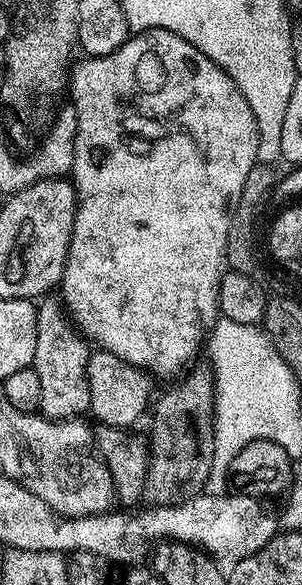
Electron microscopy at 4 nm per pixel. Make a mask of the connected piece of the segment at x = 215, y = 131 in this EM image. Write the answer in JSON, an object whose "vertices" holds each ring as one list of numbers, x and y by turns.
{"vertices":[[150,27,147,31,130,34,128,41,119,49,82,60,71,71,71,106,77,111,71,182,77,191,77,212,67,261,59,284,62,295,60,298,68,318,75,324,78,332,100,350,115,354,146,373,162,371,165,375,173,375,176,371,184,372,190,366,188,363,196,357,197,350,200,347,202,350,209,332,219,318,219,285,227,270,225,254,231,216,241,201,247,173,251,173,251,169,258,163,255,113,251,113,251,105,247,105,247,97,239,93,235,81,231,81,231,77,227,77,227,73,219,69,215,61,208,59,183,37,162,27]]}

